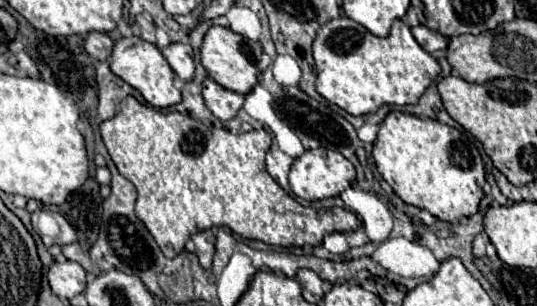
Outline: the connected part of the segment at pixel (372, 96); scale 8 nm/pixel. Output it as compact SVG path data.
M336 17L320 27L314 39L314 61L316 61L316 91L328 99L330 103L338 105L340 109L348 111L350 115L368 115L376 113L380 105L414 105L418 103L424 89L438 77L440 65L438 61L426 53L410 33L410 27L404 21L394 21L388 37L376 37L360 23L348 17Z

